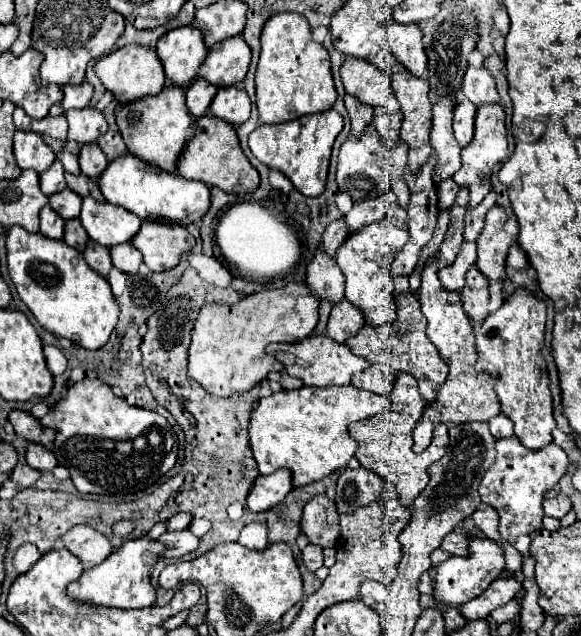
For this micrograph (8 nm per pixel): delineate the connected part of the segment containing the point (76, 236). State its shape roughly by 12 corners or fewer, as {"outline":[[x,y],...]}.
{"outline":[[77,218],[65,222],[65,240],[83,252],[87,232]]}

